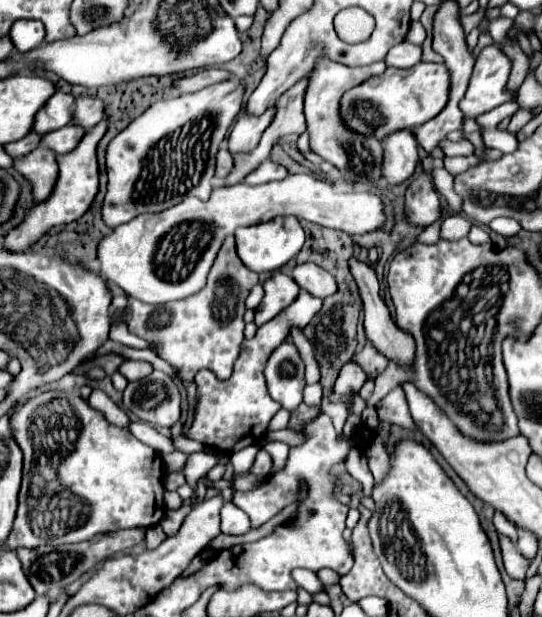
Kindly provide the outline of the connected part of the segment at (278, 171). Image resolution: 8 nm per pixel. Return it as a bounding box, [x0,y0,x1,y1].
[245,160,287,186]

